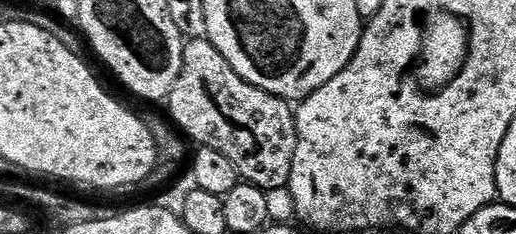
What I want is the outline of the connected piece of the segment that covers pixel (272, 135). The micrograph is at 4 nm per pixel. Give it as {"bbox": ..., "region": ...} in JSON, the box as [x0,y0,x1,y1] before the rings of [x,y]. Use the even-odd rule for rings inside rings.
{"bbox":[169,37,298,192],"region":[[[203,37],[186,43],[180,77],[176,77],[176,85],[170,91],[169,103],[171,115],[169,118],[173,126],[187,140],[195,139],[198,147],[211,147],[213,151],[226,155],[245,182],[256,185],[265,192],[280,189],[289,184],[292,157],[296,153],[298,144],[298,121],[295,108],[287,100],[244,81],[244,77],[240,77],[240,73],[236,73],[236,69],[228,65],[226,58],[210,44],[209,39]]]}

